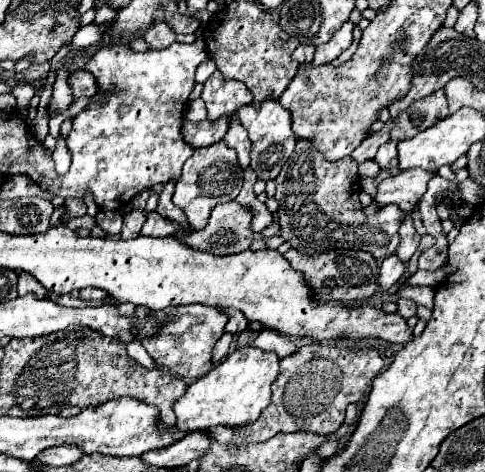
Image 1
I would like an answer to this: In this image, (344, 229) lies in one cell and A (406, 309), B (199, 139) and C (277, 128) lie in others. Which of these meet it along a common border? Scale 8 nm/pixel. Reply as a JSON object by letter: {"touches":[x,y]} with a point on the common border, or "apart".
{"A":"apart","B":"apart","C":{"touches":[286,159]}}

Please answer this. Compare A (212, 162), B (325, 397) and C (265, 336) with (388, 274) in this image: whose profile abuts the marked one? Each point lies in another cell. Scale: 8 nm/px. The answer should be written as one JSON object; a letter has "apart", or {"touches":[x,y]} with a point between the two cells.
{"A":"apart","B":"apart","C":"apart"}

